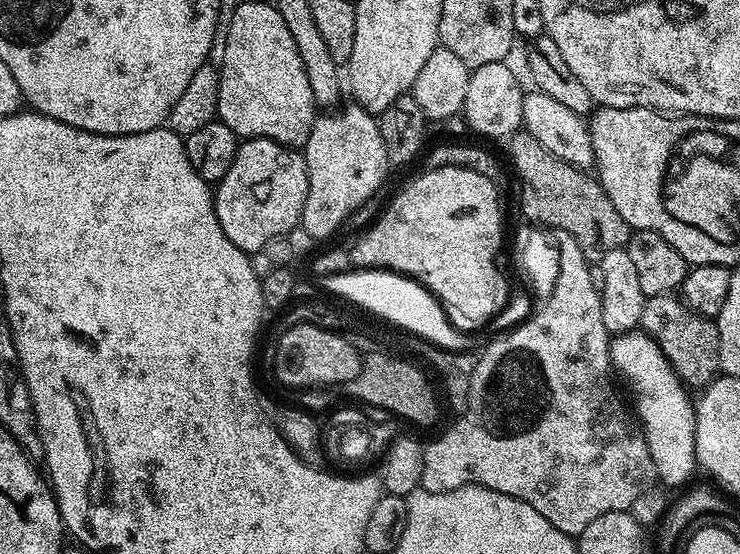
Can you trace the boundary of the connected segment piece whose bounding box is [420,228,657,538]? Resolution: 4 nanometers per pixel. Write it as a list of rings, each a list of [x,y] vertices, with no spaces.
[[[553,228],[550,233],[553,245],[558,250],[559,271],[555,283],[556,289],[548,306],[542,312],[529,316],[517,328],[497,335],[496,341],[491,341],[487,345],[487,348],[490,349],[490,360],[479,358],[469,386],[468,404],[474,406],[474,440],[466,440],[464,456],[424,456],[420,488],[425,492],[453,492],[474,484],[478,488],[489,488],[490,491],[498,494],[510,494],[510,498],[518,498],[522,502],[526,502],[526,506],[534,506],[534,510],[538,510],[538,514],[542,514],[542,518],[546,518],[546,522],[550,522],[550,526],[558,526],[558,530],[562,530],[562,534],[578,538],[582,534],[582,530],[586,530],[586,526],[590,526],[590,522],[594,522],[594,518],[611,512],[629,511],[643,496],[643,490],[654,483],[657,475],[644,433],[638,427],[629,405],[627,403],[624,405],[620,401],[620,396],[616,393],[615,386],[612,385],[614,369],[608,349],[610,333],[606,330],[606,322],[602,322],[600,289],[592,280],[590,261],[584,256],[578,242],[574,242],[574,238],[570,238],[570,234],[566,234],[566,230]]]

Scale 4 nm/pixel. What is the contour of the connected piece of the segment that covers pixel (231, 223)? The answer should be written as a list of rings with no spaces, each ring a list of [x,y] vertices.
[[[270,138],[245,139],[236,149],[234,162],[230,162],[230,170],[226,170],[226,174],[214,188],[218,222],[222,222],[222,230],[226,230],[226,238],[230,238],[234,246],[251,254],[262,250],[262,246],[266,246],[270,238],[288,236],[291,228],[295,229],[299,225],[307,193],[308,168],[304,165],[303,155],[297,149],[288,148]]]

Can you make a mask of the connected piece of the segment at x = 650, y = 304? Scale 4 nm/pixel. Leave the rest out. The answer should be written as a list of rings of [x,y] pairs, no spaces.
[[[658,294],[645,299],[640,328],[651,336],[689,389],[703,389],[716,379],[720,372],[720,335],[715,319],[699,316],[679,295]]]

